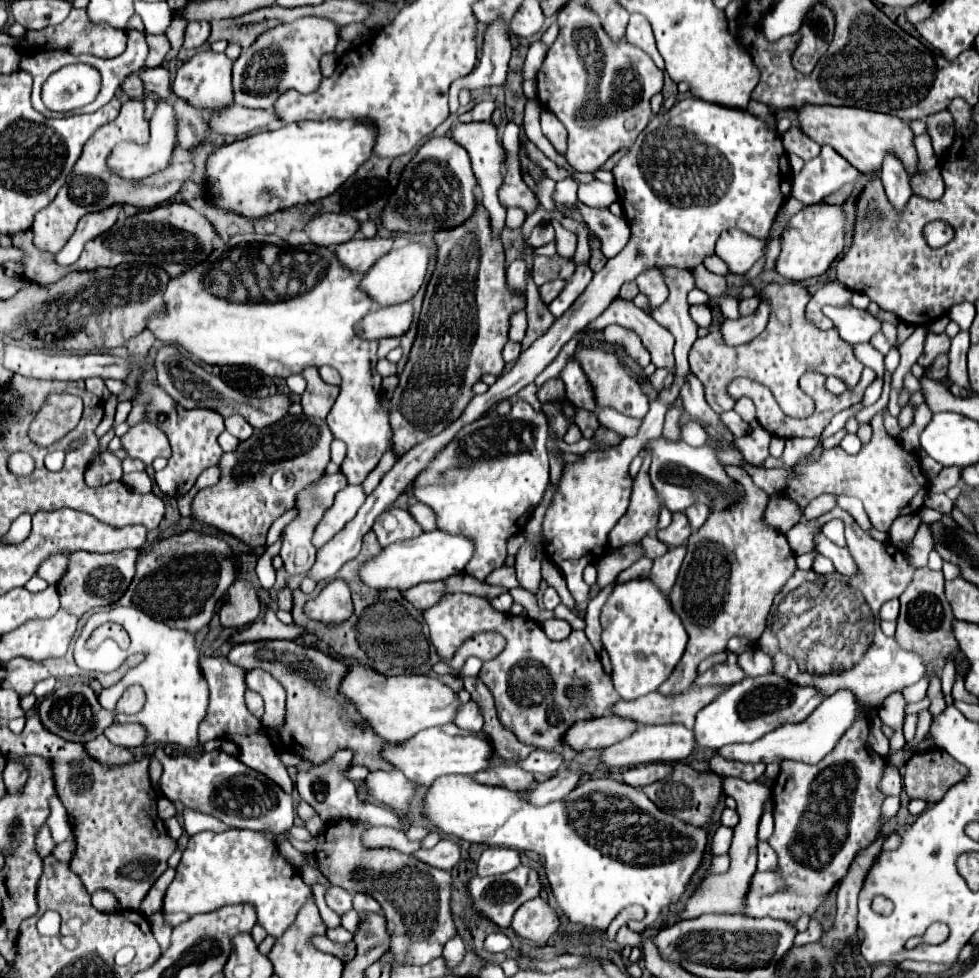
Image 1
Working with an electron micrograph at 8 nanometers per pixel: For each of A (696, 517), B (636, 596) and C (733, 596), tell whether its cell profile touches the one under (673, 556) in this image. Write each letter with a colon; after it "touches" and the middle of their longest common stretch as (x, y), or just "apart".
A: apart
B: touches (657, 585)
C: touches (679, 569)

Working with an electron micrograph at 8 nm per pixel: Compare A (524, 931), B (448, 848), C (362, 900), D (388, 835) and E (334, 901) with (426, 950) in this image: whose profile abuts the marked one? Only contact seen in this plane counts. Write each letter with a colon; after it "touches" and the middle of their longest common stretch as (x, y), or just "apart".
A: apart
B: touches (428, 865)
C: touches (372, 897)
D: touches (381, 847)
E: touches (341, 887)

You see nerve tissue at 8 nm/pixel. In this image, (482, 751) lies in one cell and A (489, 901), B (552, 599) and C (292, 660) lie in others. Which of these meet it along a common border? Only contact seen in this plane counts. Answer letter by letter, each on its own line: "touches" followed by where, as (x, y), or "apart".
A: apart
B: apart
C: touches (383, 758)

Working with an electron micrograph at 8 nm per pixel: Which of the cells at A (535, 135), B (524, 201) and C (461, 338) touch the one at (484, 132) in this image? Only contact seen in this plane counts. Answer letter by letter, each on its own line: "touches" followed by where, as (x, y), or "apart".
A: apart
B: touches (502, 171)
C: touches (489, 221)

